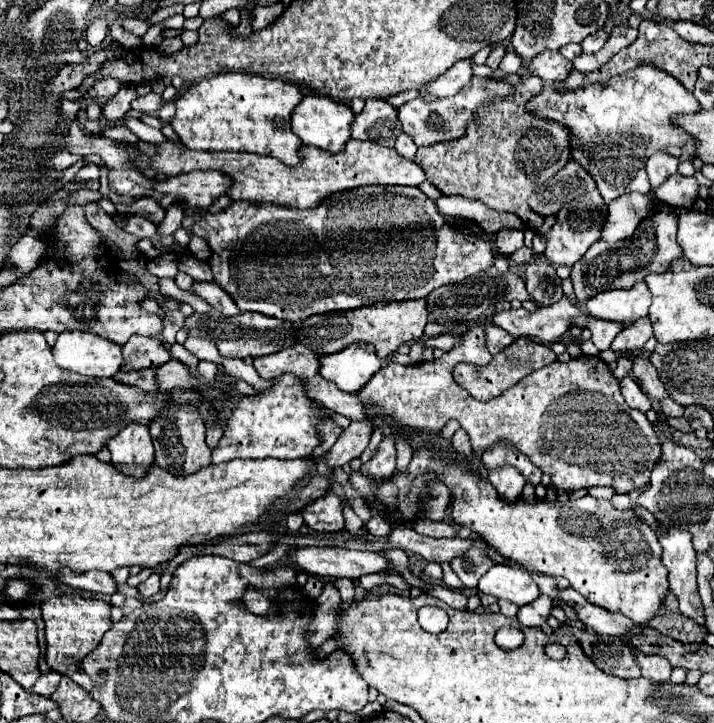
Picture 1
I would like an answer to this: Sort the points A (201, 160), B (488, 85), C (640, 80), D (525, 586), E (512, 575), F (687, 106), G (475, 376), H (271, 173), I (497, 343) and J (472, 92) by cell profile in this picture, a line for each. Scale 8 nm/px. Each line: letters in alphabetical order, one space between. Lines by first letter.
A H
B J
C F
D E
G
I

